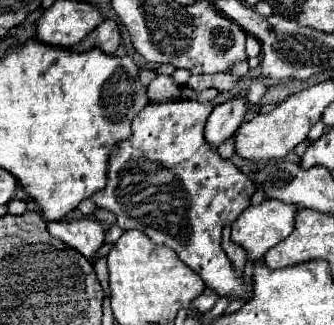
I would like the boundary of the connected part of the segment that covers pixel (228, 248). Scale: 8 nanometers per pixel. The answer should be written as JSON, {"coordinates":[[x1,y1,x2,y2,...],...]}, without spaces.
{"coordinates":[[230,226,227,227,222,232,221,244,229,259,232,261,234,268,242,272,245,268,246,252,240,246,232,244,233,242,230,239,231,228]]}

